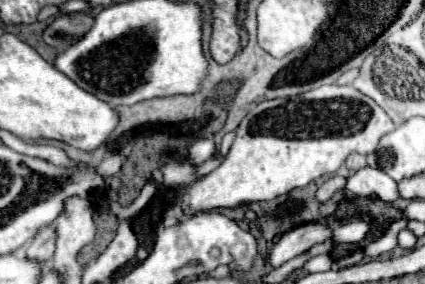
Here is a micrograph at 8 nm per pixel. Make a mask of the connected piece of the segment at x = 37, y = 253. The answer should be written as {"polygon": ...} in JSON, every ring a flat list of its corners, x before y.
{"polygon":[[52,225,52,227,42,229,34,237,34,241,26,249,26,257,46,263,50,261,50,257,54,257,54,251,56,251,56,227]]}

